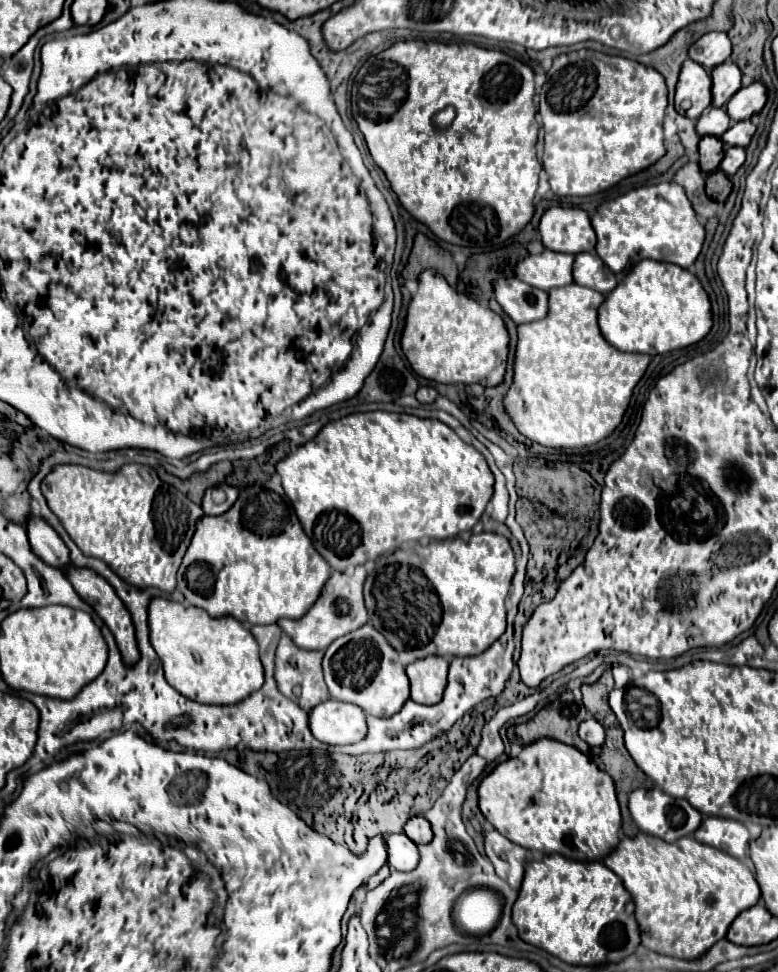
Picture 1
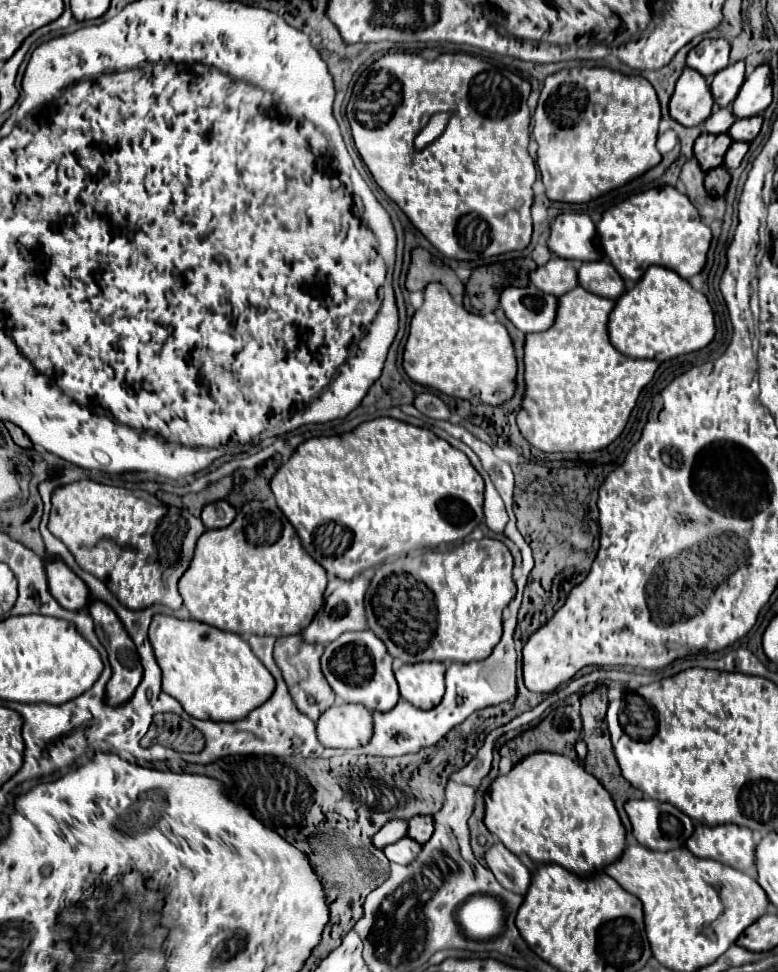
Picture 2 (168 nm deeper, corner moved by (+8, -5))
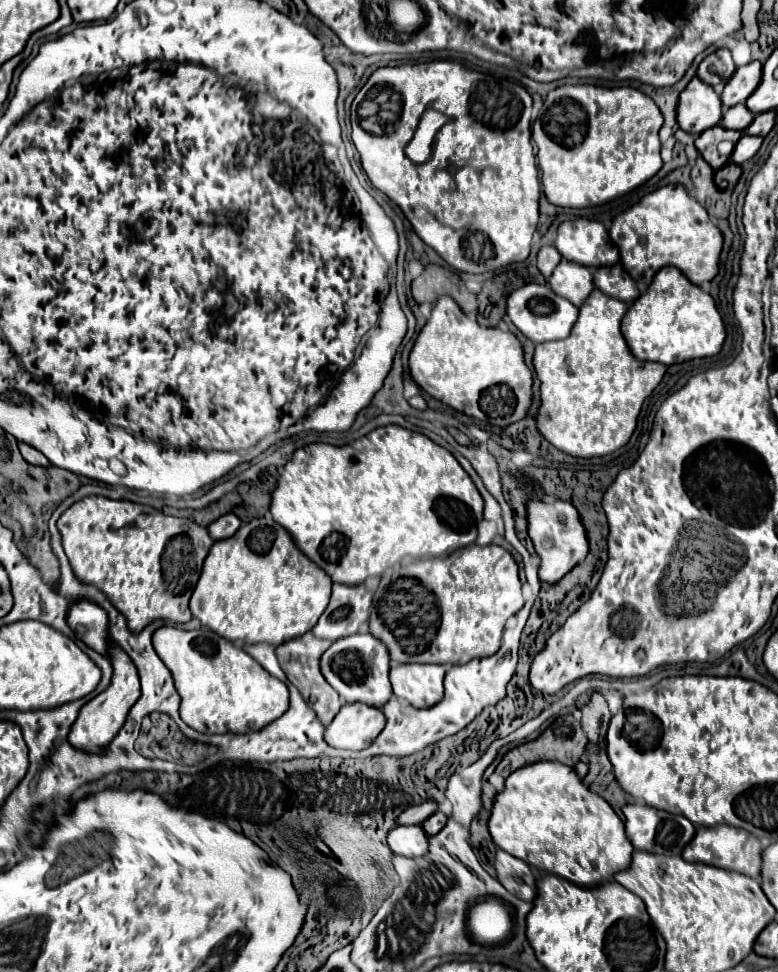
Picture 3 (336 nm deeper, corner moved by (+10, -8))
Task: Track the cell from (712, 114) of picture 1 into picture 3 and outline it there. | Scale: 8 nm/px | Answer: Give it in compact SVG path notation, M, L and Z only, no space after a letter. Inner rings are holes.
M736 104L722 114L720 126L728 128L728 130L744 130L744 126L748 126L748 122L752 118L754 118L754 114L750 110L746 110L744 104Z

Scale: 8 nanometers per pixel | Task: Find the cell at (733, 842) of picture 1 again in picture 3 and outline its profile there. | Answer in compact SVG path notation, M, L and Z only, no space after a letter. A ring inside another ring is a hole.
M714 826L714 828L698 828L696 838L692 838L692 842L684 848L682 858L686 862L702 862L760 880L760 864L762 864L760 854L762 854L762 846L756 836L734 826Z

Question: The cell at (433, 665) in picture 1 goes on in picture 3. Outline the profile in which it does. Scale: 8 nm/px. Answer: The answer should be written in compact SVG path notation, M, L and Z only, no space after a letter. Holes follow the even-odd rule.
M400 664L390 670L390 682L394 694L402 700L408 700L414 708L432 708L444 696L444 686L442 686L444 674L446 668L440 664Z

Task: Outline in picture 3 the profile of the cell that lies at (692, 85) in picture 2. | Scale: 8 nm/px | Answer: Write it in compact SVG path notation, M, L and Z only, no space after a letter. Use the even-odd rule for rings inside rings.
M694 76L688 82L688 86L680 92L676 108L678 124L692 136L700 136L704 130L720 122L722 116L720 106L722 102L720 96L714 92L714 88Z

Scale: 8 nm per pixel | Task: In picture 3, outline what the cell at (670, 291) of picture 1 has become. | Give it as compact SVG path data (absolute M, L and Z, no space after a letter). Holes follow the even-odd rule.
M672 266L658 270L646 292L630 304L622 318L620 330L632 356L666 366L714 356L720 352L726 338L724 322L712 296L688 282L688 278L684 278L684 274Z

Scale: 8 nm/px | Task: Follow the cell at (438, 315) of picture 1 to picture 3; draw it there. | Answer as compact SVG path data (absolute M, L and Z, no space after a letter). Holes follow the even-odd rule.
M440 296L434 302L432 314L420 330L414 348L408 356L408 368L412 380L430 396L454 410L460 410L494 426L510 426L522 420L530 408L532 374L524 364L524 354L518 338L512 332L504 332L500 328L484 328L478 322L470 320L450 296Z

